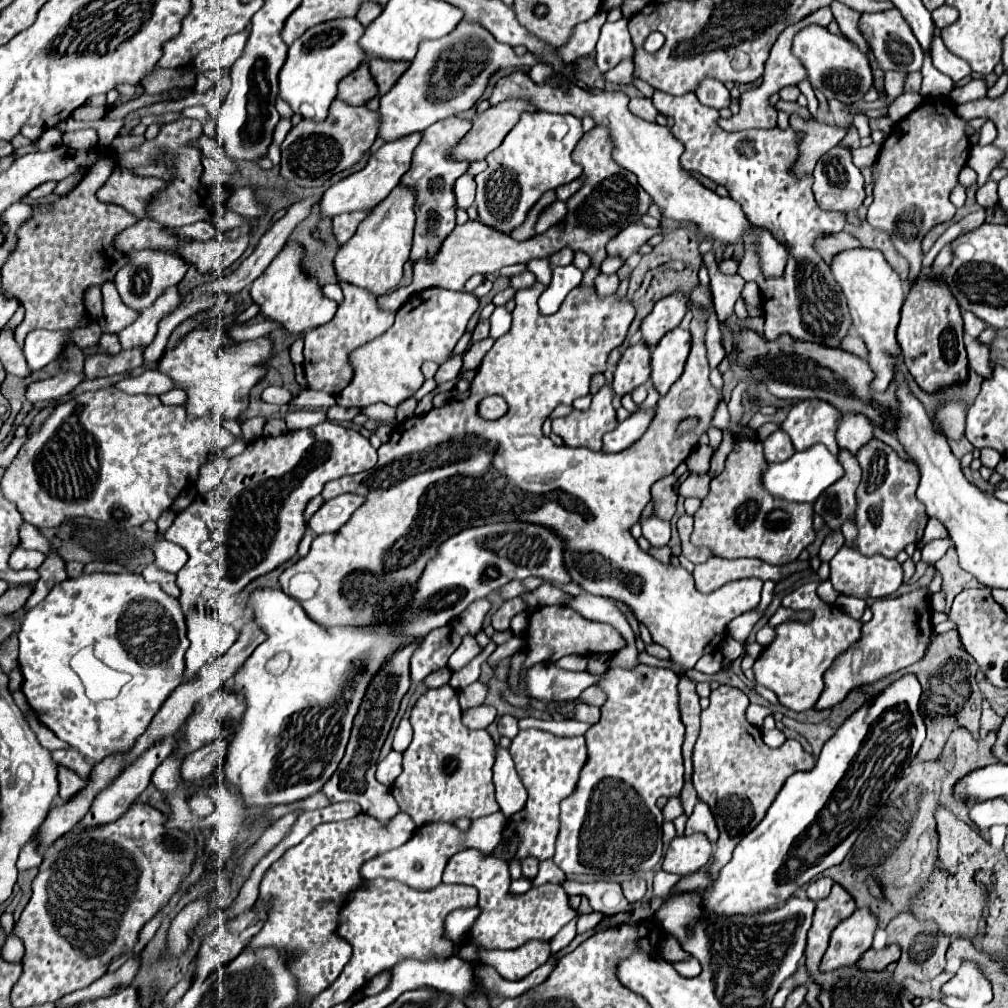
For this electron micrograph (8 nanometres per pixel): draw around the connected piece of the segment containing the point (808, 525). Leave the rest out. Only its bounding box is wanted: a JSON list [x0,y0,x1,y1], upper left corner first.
[691,439,815,565]

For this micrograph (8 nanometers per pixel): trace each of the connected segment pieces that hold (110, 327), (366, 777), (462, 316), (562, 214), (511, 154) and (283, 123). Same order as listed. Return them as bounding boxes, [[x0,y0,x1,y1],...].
[[99,283,139,333],[323,643,417,825],[337,287,479,407],[537,201,567,233],[475,111,581,235],[273,119,291,145]]

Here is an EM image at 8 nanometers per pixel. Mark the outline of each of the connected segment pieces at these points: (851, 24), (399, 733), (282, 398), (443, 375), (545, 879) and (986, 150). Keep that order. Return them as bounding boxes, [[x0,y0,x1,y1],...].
[[831,1,867,53],[393,715,413,753],[263,387,291,405],[435,355,461,385],[532,861,565,887],[967,145,1005,185]]

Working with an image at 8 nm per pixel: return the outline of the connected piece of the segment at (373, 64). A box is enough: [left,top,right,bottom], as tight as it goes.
[369,57,409,95]

